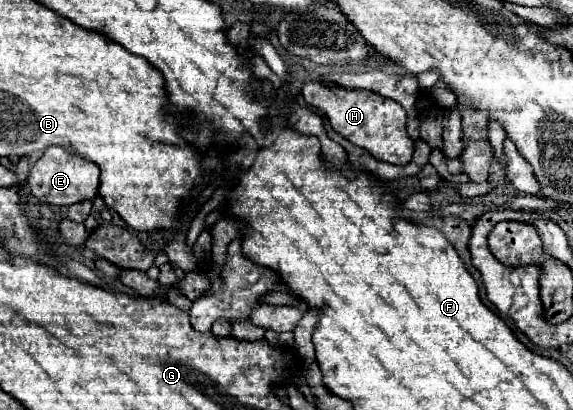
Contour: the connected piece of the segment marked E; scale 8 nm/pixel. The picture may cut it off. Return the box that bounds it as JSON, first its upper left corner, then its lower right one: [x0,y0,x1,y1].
[28,146,100,206]

